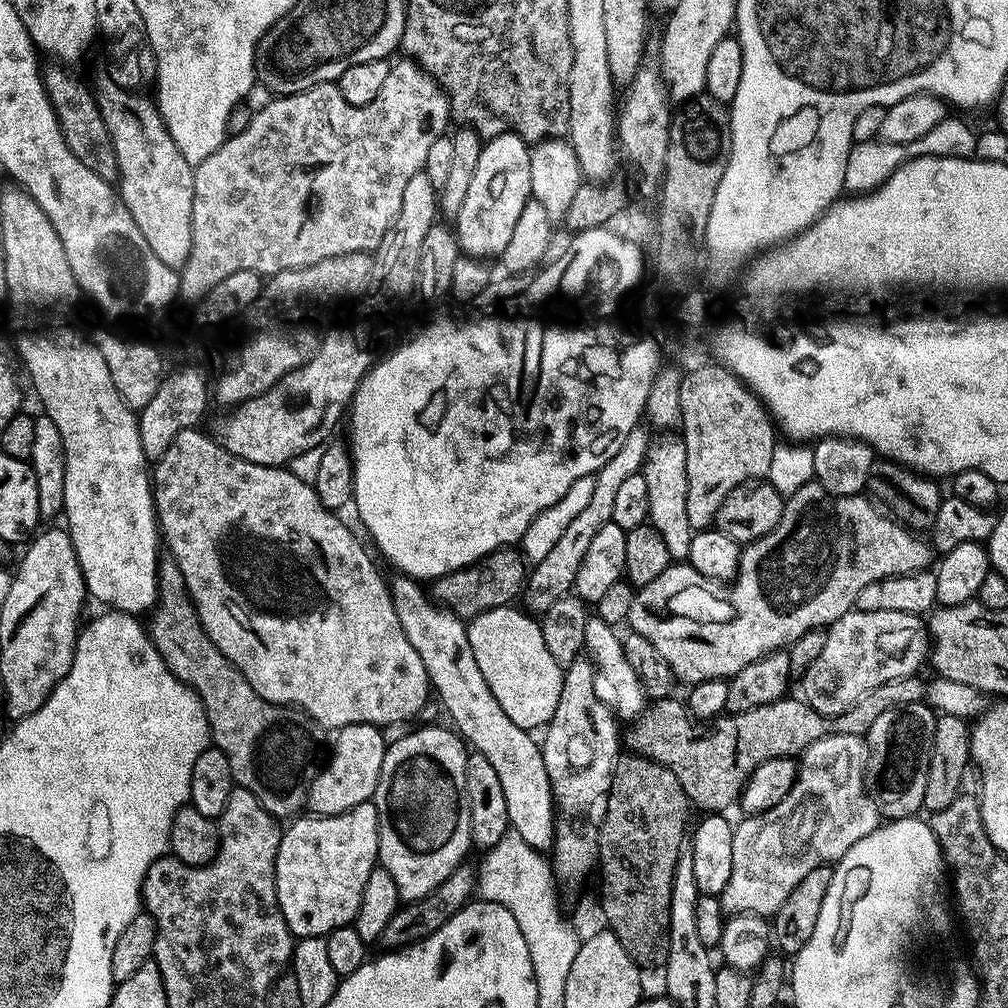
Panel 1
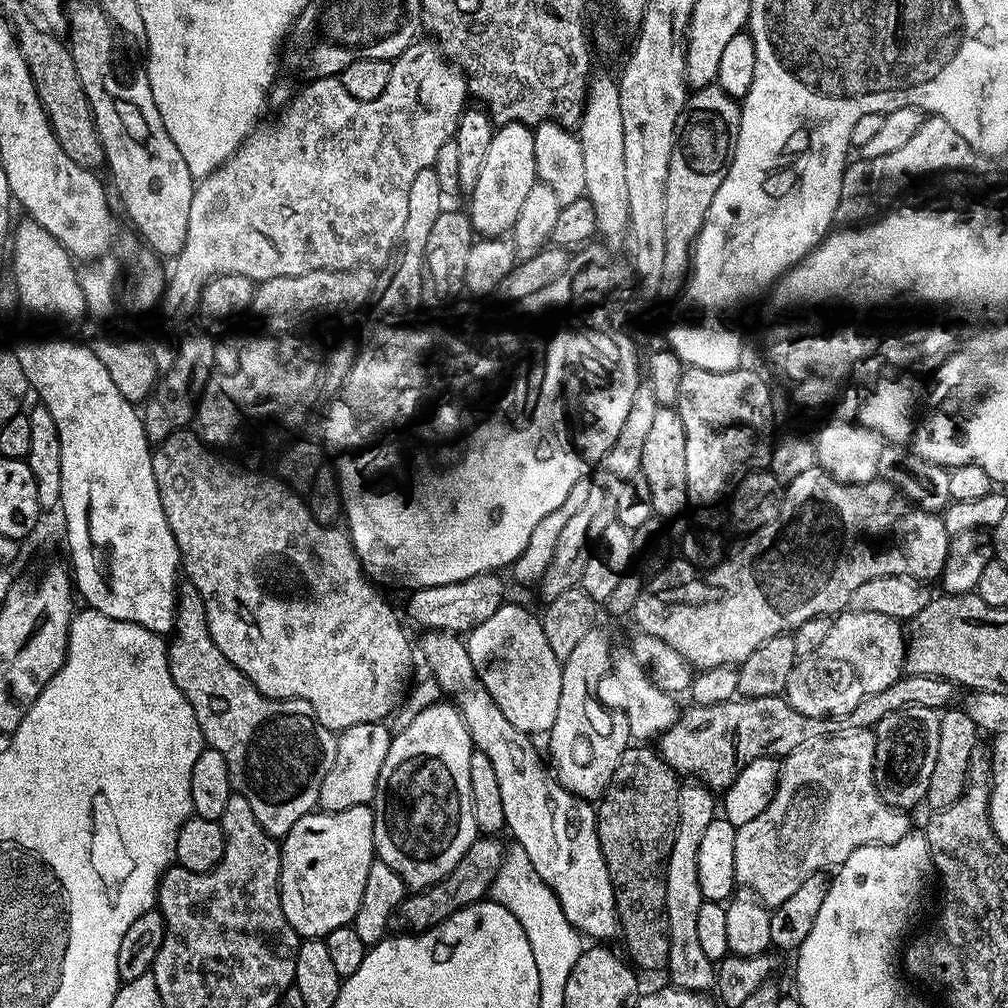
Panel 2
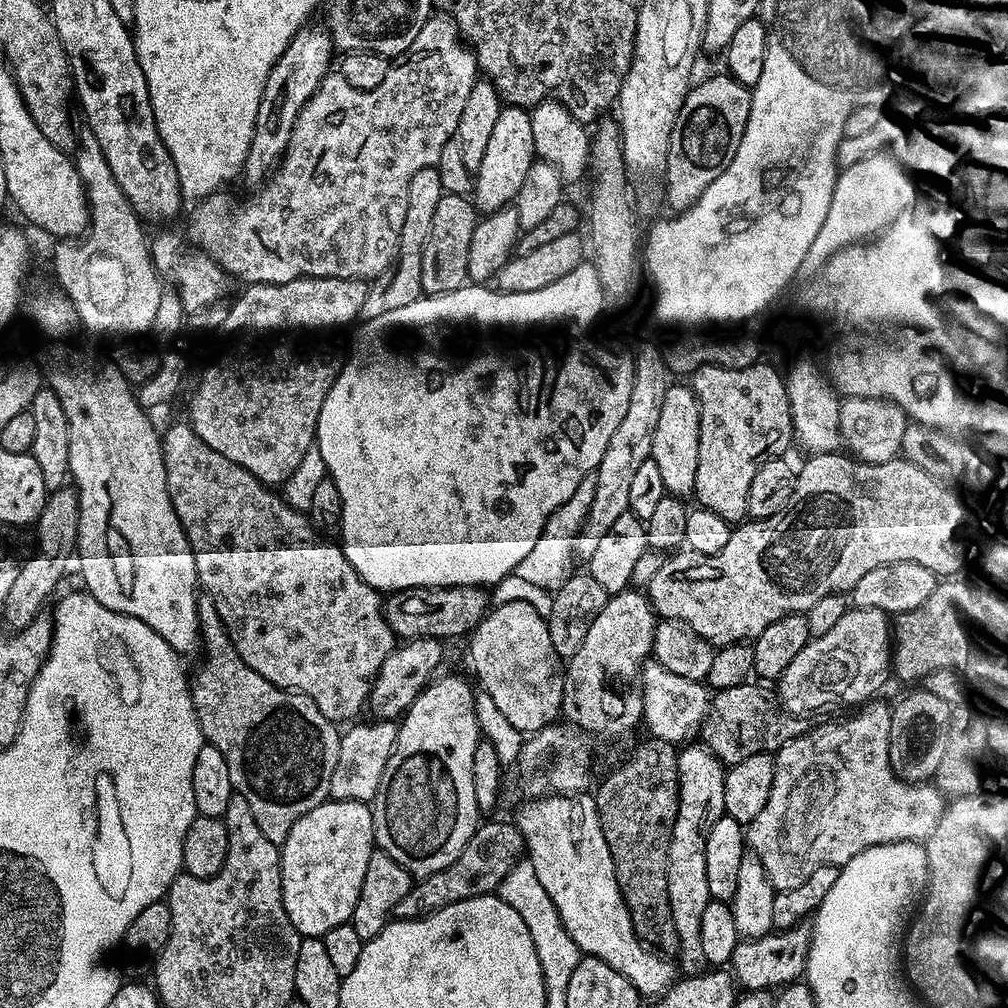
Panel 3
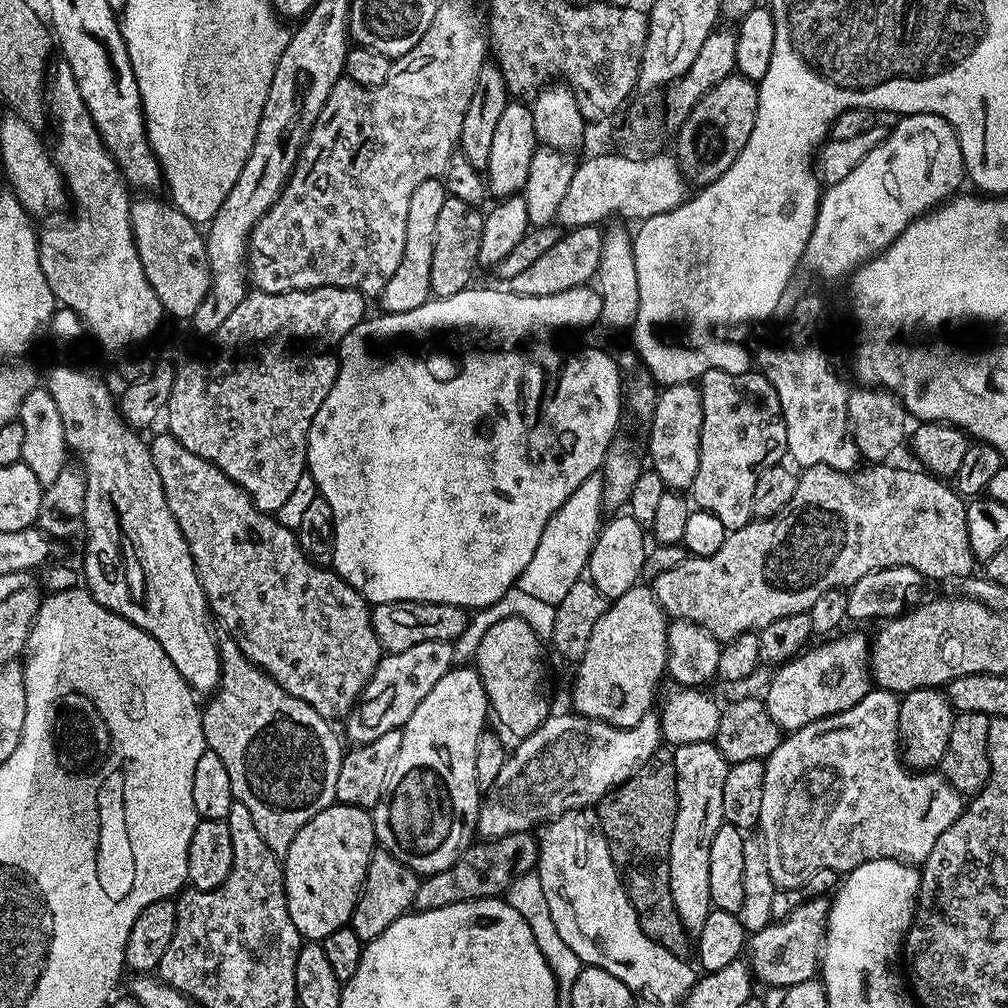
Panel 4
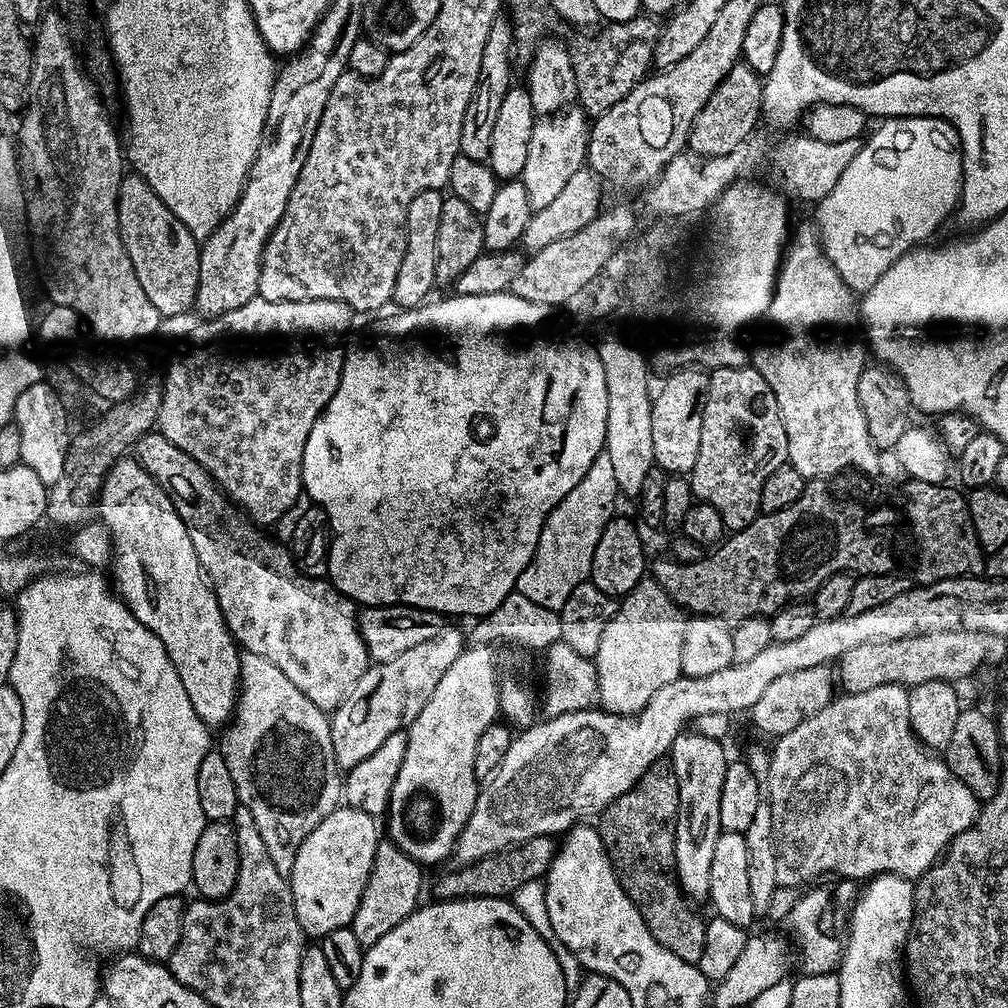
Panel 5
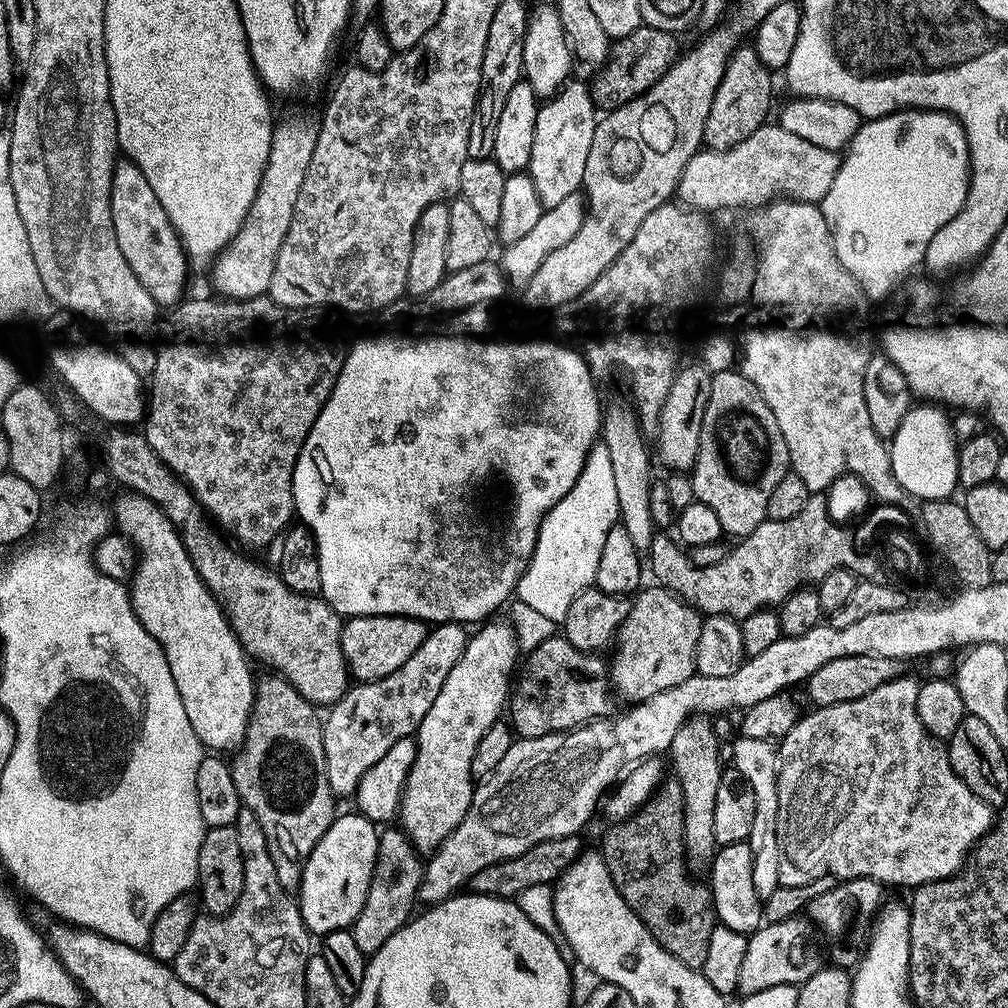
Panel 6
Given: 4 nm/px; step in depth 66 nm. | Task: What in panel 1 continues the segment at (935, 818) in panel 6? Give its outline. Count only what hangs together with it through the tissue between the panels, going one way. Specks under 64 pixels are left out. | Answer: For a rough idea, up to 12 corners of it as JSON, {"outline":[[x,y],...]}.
{"outline":[[833,731],[733,827],[725,913],[771,918],[882,817],[868,741]]}

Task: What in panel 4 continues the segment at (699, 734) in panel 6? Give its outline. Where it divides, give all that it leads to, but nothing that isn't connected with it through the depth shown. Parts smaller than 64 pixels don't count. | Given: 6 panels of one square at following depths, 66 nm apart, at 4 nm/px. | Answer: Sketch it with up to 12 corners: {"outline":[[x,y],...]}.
{"outline":[[712,742],[675,749],[670,894],[702,934],[710,846],[729,763]]}

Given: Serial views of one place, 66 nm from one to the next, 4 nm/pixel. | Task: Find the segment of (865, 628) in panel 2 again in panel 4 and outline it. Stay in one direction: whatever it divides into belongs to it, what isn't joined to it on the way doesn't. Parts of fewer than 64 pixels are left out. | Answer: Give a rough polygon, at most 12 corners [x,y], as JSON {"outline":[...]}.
{"outline":[[869,637],[779,665],[762,696],[785,733],[850,710],[873,687]]}

